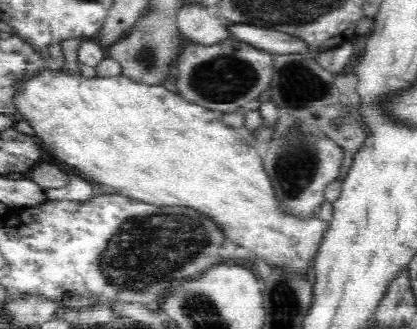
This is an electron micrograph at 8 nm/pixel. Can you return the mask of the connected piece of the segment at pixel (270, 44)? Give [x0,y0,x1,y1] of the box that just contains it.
[228,23,308,55]

